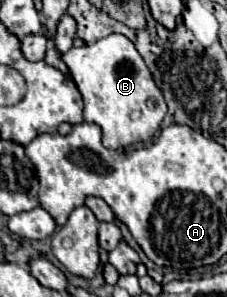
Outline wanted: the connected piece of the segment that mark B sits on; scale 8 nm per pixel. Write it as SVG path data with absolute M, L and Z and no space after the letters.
M109 34L95 44L85 44L81 48L73 46L63 54L63 60L83 96L83 120L103 130L103 146L119 150L135 142L147 142L157 134L167 114L167 104L143 56L127 36Z

